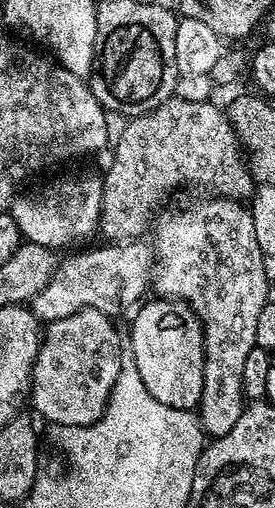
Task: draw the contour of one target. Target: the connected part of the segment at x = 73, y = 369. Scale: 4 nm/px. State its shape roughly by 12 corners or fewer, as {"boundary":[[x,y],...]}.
{"boundary":[[105,311],[49,324],[28,397],[59,428],[92,425],[124,358]]}

